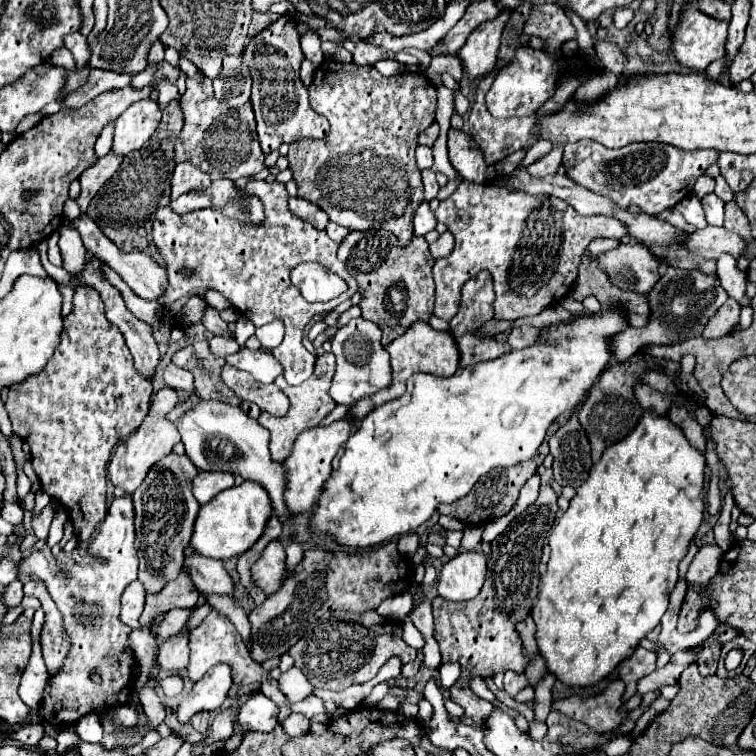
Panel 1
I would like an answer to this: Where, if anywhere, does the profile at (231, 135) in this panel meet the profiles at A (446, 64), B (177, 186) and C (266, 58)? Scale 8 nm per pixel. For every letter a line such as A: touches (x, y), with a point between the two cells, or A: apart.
A: apart
B: touches (196, 167)
C: touches (256, 130)

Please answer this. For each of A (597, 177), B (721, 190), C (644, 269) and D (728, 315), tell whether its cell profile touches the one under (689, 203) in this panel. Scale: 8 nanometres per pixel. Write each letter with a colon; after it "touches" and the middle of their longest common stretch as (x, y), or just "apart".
A: touches (683, 199)
B: apart
C: apart
D: apart

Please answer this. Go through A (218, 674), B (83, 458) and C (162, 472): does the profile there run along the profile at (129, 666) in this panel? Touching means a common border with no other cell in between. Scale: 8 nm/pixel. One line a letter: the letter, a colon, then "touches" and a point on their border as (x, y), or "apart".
A: apart
B: touches (99, 524)
C: touches (135, 535)

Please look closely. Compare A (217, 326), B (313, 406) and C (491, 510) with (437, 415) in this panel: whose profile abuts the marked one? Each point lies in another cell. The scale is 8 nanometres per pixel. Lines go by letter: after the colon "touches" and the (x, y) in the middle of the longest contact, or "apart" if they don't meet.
A: apart
B: apart
C: touches (486, 474)

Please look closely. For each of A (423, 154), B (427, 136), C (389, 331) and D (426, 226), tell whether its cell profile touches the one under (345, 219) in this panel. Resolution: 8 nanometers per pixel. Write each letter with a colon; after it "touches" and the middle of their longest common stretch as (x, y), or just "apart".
A: touches (415, 159)
B: touches (422, 131)
C: touches (395, 236)
D: touches (413, 217)

